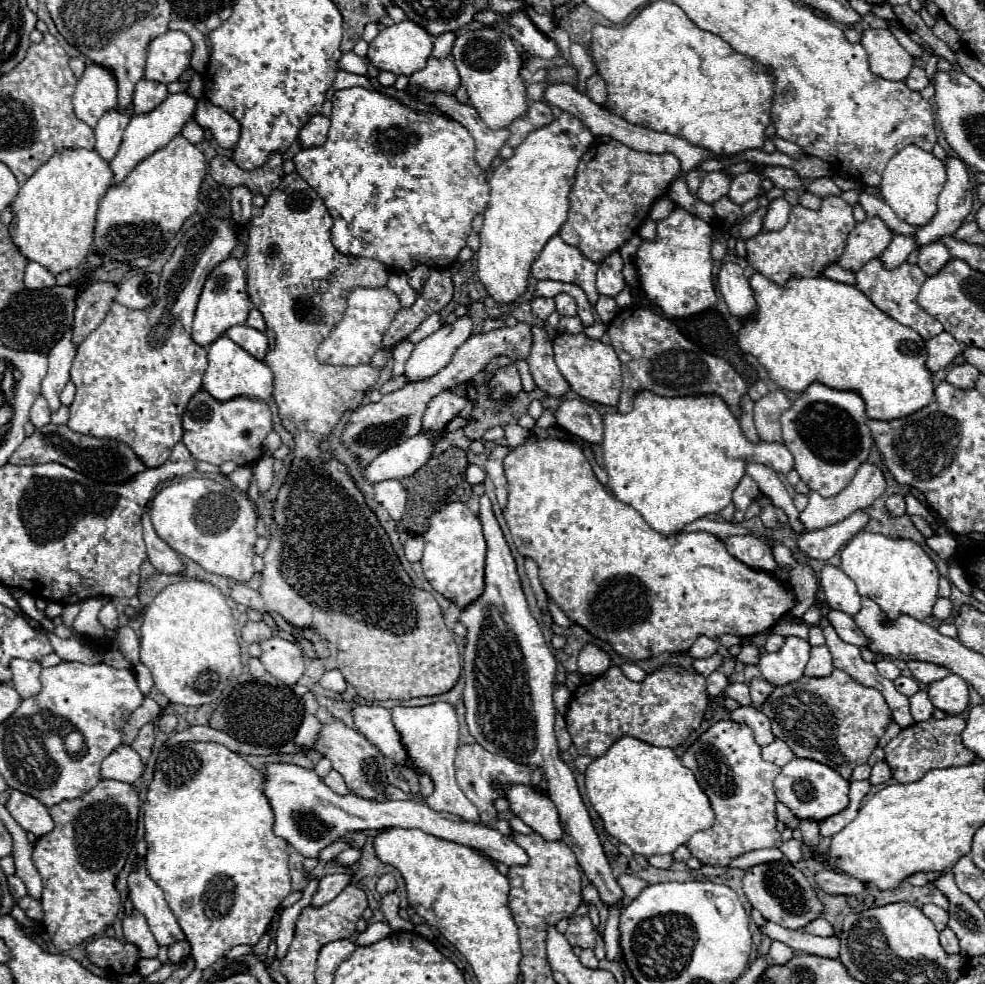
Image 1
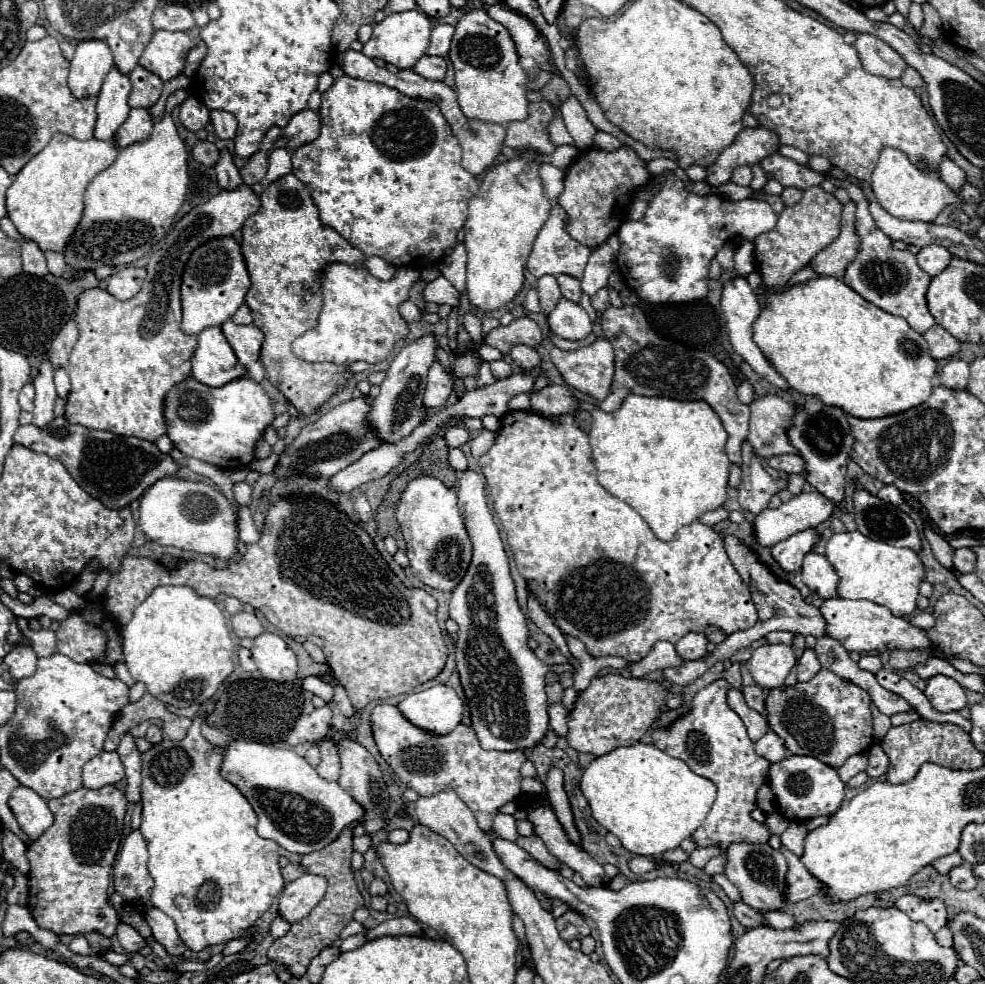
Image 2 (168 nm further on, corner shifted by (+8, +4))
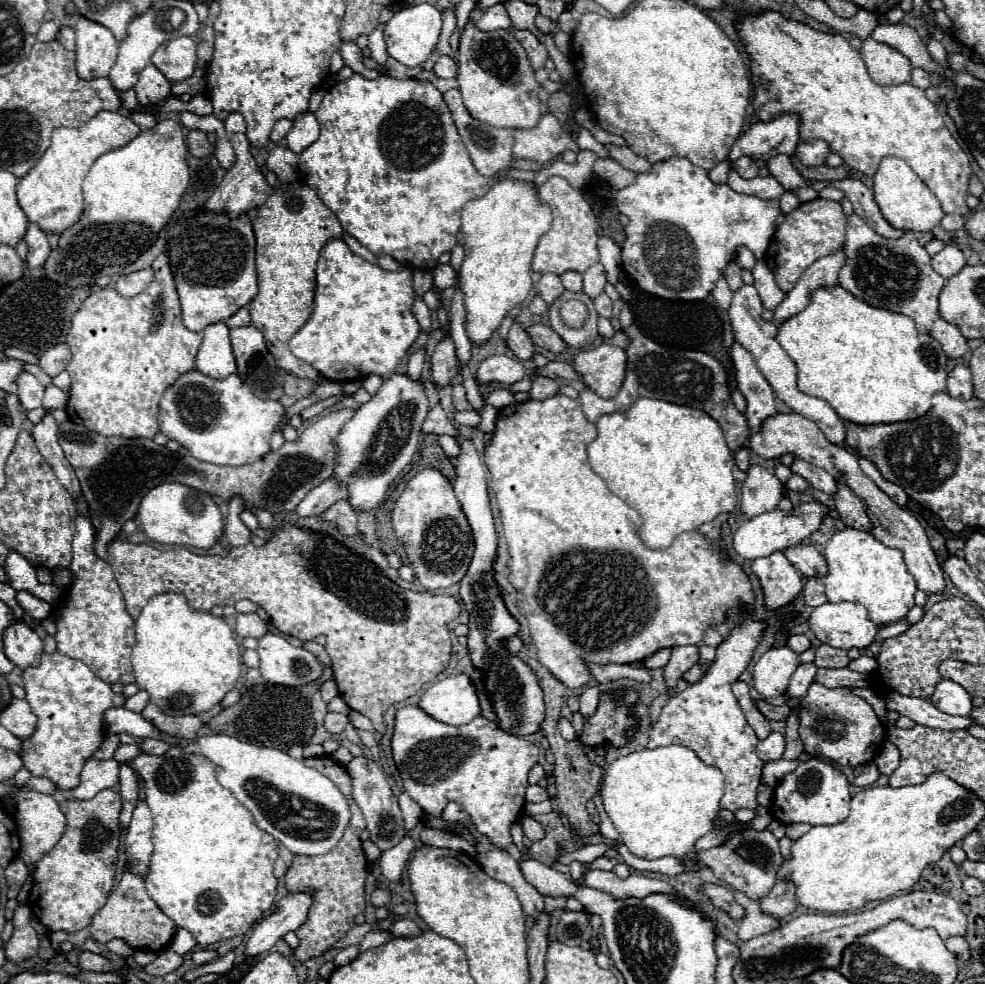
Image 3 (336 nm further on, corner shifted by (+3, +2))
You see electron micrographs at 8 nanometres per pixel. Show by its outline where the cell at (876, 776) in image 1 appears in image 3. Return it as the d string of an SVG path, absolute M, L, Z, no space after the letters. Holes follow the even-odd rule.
M884 742L880 754L874 758L874 764L878 766L880 774L890 776L898 768L898 764L900 764L900 752L898 752L898 748L892 742Z

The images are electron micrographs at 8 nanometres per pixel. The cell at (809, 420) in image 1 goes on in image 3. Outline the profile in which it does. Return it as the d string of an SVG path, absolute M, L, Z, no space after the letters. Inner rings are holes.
M838 482L838 492L834 494L834 504L840 514L840 520L856 530L870 530L870 520L866 516L866 510L858 496L842 482Z

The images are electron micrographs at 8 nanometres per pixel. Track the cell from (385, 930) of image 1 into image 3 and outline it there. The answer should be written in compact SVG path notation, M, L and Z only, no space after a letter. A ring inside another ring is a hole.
M348 946L348 948L342 948L342 950L336 954L334 964L336 964L336 966L344 966L344 964L348 964L350 960L354 960L354 958L358 956L358 952L360 952L360 948L358 948L358 946Z

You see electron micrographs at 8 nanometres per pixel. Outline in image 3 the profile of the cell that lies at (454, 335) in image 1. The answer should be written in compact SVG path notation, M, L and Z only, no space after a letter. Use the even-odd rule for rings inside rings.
M392 374L370 402L362 404L354 418L346 422L336 438L338 468L334 478L350 488L348 502L356 510L378 506L392 480L410 464L418 450L422 422L428 414L428 398L422 380L412 380L408 374Z

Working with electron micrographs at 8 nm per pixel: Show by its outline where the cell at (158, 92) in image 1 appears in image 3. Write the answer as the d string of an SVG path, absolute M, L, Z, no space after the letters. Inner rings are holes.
M148 64L138 76L134 92L140 106L152 106L164 102L170 94L170 88L172 84L164 78L164 74L154 64Z

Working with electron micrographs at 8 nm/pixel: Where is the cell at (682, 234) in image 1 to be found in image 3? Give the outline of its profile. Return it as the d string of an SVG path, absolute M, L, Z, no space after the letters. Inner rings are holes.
M670 158L670 160L664 160L664 162L656 162L652 166L652 172L646 174L642 180L638 180L638 174L636 174L634 184L616 192L616 206L622 214L626 214L630 218L630 222L624 230L626 232L626 242L622 244L622 266L624 266L626 274L638 284L638 288L642 288L648 294L654 294L654 296L660 296L660 298L666 298L666 300L688 300L688 302L690 300L704 300L714 290L716 280L724 274L724 268L734 258L734 252L736 252L738 246L748 246L756 258L762 258L770 240L772 240L772 236L774 236L774 222L776 222L778 212L780 212L778 200L760 200L756 196L738 194L738 192L730 190L726 184L714 184L714 182L710 182L708 172L704 168L694 166L686 158Z

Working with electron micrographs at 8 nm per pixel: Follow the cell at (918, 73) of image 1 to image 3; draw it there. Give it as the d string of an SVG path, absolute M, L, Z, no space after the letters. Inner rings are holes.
M914 68L912 70L912 84L918 86L918 88L922 88L922 90L926 90L930 86L930 74L924 72L922 68Z

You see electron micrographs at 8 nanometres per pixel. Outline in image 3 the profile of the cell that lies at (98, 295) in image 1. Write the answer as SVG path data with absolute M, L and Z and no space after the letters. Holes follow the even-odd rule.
M66 342L56 344L56 346L48 348L48 350L40 356L40 368L42 368L48 376L56 376L56 374L60 374L60 372L68 366L70 356L72 356L72 352L70 352L70 346L68 346Z

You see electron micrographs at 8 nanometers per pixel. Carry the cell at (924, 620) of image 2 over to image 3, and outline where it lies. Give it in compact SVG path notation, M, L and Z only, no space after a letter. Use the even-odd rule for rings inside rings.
M900 620L900 622L894 622L894 624L888 624L888 626L884 626L884 628L882 628L880 632L878 632L876 640L878 640L878 642L882 642L882 640L886 640L886 638L892 638L892 636L898 636L898 634L906 632L906 628L910 628L910 622L908 622L908 620Z

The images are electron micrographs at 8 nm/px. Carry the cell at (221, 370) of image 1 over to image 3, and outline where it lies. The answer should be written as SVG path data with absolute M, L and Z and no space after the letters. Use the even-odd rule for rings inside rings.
M216 322L204 328L204 338L196 354L196 370L204 376L222 380L236 372L236 360L230 346L228 326L224 322Z

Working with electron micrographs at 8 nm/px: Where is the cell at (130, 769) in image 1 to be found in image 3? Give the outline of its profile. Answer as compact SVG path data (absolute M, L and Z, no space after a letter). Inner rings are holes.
M90 758L84 764L84 770L80 774L80 786L74 790L60 792L58 798L78 798L78 800L90 800L104 788L114 788L118 784L118 768L120 764L110 760L94 760Z

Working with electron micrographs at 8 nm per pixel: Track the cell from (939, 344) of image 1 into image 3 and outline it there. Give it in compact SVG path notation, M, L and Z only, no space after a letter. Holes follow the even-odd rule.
M942 318L934 322L934 326L930 330L930 336L936 338L942 344L948 358L960 358L960 356L964 356L968 352L966 338L960 334L960 330L956 326L948 324Z

